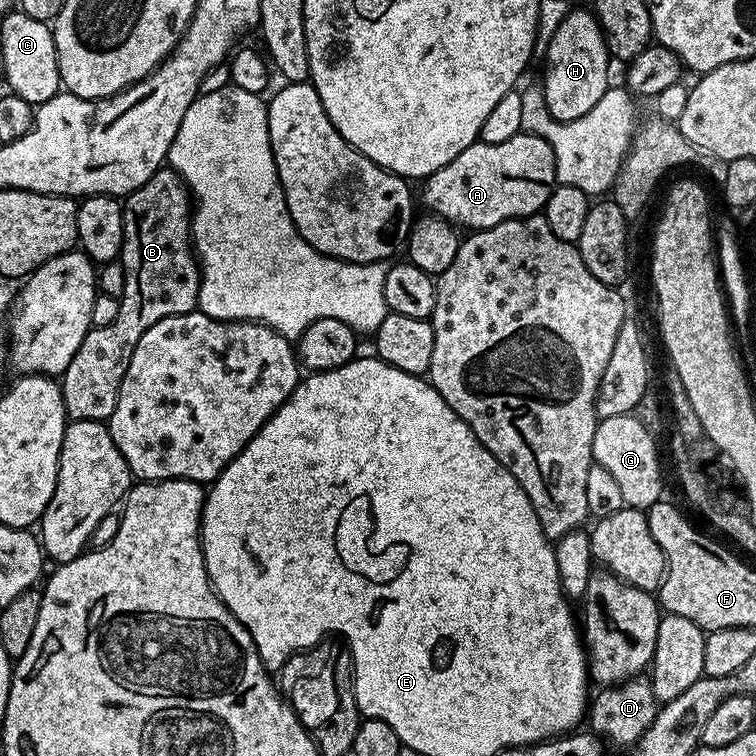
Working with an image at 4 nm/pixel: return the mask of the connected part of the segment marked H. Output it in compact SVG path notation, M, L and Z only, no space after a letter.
M569 11L569 14L555 30L552 41L548 44L546 61L548 69L544 72L544 105L555 120L573 120L582 118L598 98L610 86L608 63L610 57L600 23L591 11Z

